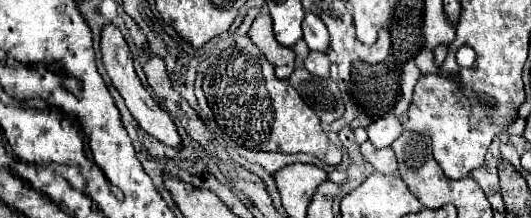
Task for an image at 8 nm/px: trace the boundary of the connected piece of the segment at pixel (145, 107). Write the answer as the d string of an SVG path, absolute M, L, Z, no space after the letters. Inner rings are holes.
M105 25L101 29L101 55L103 55L103 65L107 69L107 75L111 77L113 87L119 91L119 95L125 99L127 109L131 111L131 115L135 117L135 121L139 123L141 129L145 129L149 135L153 135L155 139L159 139L165 145L171 147L181 147L181 137L171 121L171 117L151 99L151 95L145 91L145 87L141 85L135 69L133 69L133 59L131 59L131 51L121 35L121 31L115 25Z

